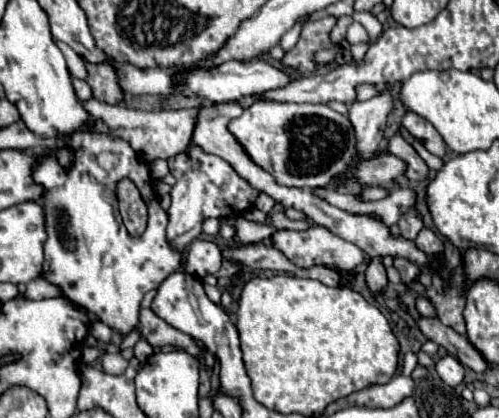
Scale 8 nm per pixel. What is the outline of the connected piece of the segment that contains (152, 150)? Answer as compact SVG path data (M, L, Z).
M98 99L84 101L86 111L90 111L92 119L96 121L96 129L102 133L114 133L126 141L130 141L132 149L144 157L146 161L156 159L170 159L180 151L186 151L190 145L190 133L194 129L194 109L180 109L180 111L134 111L124 107L114 107L108 103L100 103Z

